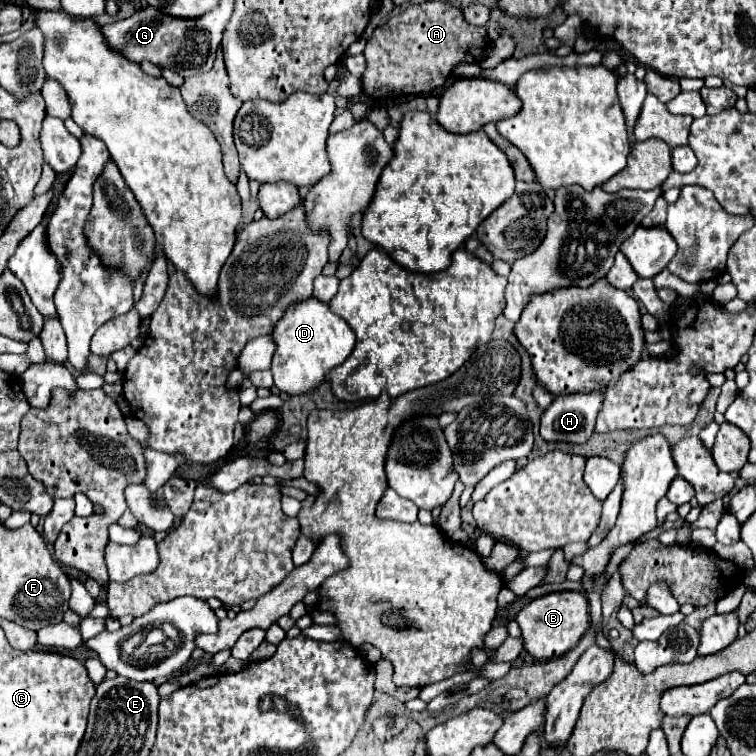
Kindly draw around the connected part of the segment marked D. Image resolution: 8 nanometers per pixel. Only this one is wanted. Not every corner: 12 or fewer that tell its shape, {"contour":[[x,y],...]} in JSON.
{"contour":[[313,295],[271,337],[271,373],[313,391],[355,347],[353,329]]}

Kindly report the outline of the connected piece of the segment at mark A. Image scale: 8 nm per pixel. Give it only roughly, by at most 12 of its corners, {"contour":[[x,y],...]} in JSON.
{"contour":[[447,1],[411,5],[367,39],[373,99],[441,87],[479,63],[485,27]]}

